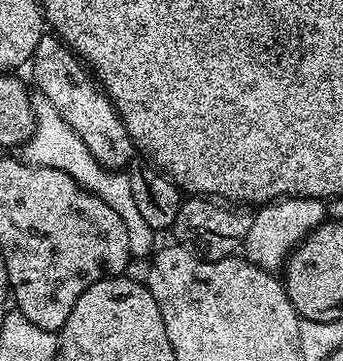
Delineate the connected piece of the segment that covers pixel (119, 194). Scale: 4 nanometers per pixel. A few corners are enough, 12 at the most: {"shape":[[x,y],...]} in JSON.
{"shape":[[39,91],[36,125],[22,145],[29,165],[70,175],[114,207],[132,257],[154,232],[134,203],[129,174],[107,169]]}

